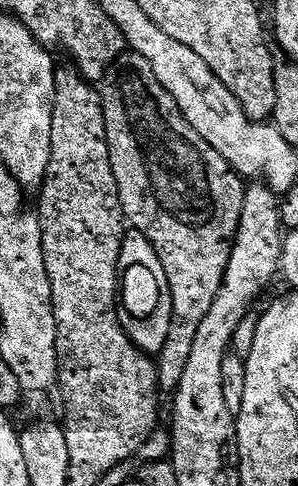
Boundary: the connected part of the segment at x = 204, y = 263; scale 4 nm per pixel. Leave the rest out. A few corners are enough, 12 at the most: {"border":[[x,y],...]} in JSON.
{"border":[[142,54],[104,75],[124,219],[170,282],[161,389],[224,281],[246,184]]}

